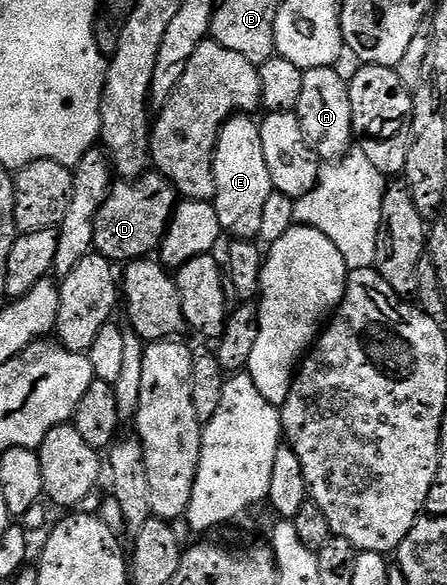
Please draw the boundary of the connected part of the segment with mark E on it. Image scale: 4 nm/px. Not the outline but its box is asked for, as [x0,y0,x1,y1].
[213,115,275,241]

